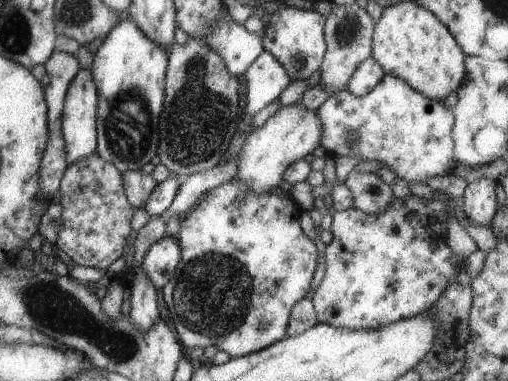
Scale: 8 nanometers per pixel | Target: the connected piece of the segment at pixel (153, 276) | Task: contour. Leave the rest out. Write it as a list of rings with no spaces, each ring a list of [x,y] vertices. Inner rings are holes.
[[[166,234],[162,240],[152,244],[144,256],[142,270],[150,282],[160,290],[174,276],[180,258],[179,241]]]

